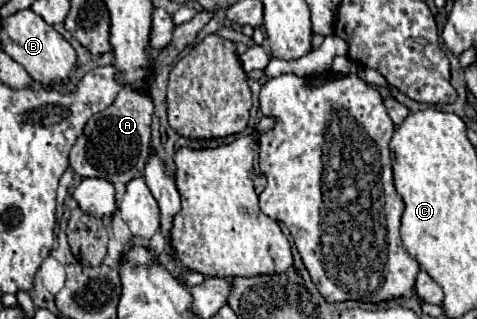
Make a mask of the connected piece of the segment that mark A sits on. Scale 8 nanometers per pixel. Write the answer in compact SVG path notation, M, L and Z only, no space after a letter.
M124 85L116 101L94 115L84 133L76 139L70 151L70 165L78 177L100 177L110 183L128 183L132 177L140 175L144 161L150 151L150 121L152 121L152 99L150 93L136 91Z

